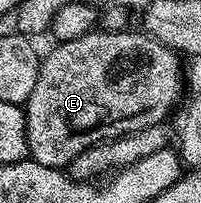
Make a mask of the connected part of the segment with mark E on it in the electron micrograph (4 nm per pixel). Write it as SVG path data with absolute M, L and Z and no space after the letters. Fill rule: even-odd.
M92 31L81 39L58 42L54 46L56 49L40 60L37 83L25 106L30 160L45 167L63 169L89 147L100 145L102 141L111 141L125 133L136 133L145 127L163 125L166 117L172 116L171 108L180 104L179 96L183 93L180 54L157 43L142 31L131 32Z

